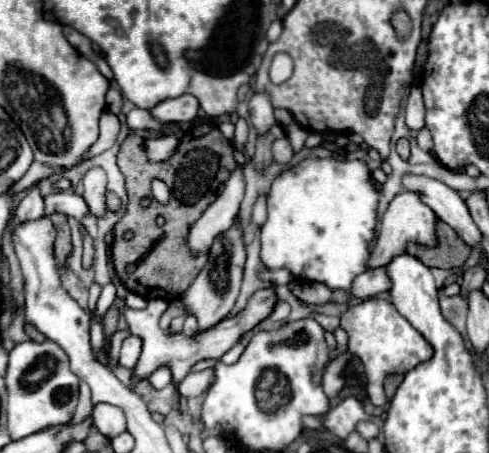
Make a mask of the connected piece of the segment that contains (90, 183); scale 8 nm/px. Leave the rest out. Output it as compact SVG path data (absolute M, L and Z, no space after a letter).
M91 169L85 177L83 177L83 199L89 207L89 213L93 217L105 217L107 213L107 205L105 205L105 193L107 193L107 179L103 169Z

